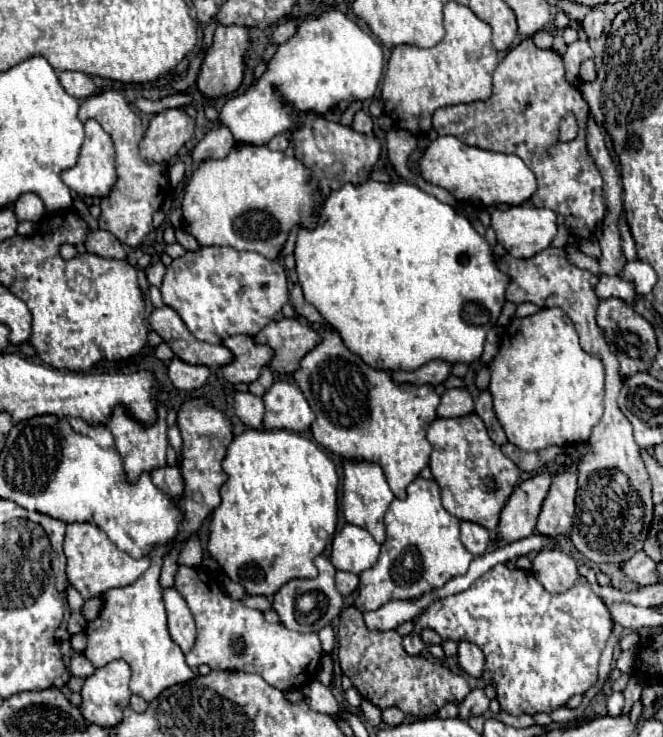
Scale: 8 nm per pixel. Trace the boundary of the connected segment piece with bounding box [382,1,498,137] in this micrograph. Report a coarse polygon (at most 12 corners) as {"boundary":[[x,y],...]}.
{"boundary":[[444,5],[430,49],[392,49],[384,113],[416,137],[436,109],[488,101],[492,29]]}

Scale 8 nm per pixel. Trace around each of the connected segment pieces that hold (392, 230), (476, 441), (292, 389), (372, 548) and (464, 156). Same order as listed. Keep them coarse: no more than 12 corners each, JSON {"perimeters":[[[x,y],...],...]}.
{"perimeters":[[[344,185],[296,273],[378,371],[472,363],[510,277],[416,185]],[[476,413],[436,419],[444,509],[494,533],[520,469]],[[296,383],[264,393],[264,427],[306,431],[316,419]],[[356,525],[334,535],[332,565],[360,575],[380,545]],[[434,139],[428,183],[478,207],[522,205],[536,177],[518,155]]]}

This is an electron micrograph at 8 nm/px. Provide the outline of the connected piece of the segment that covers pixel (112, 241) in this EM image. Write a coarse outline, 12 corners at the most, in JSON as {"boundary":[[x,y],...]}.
{"boundary":[[90,229],[88,253],[124,259],[120,241],[104,229]]}

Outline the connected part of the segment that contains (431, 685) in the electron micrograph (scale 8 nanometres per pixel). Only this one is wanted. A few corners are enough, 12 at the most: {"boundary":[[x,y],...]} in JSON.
{"boundary":[[340,613],[338,657],[380,709],[424,719],[470,693],[396,631]]}

